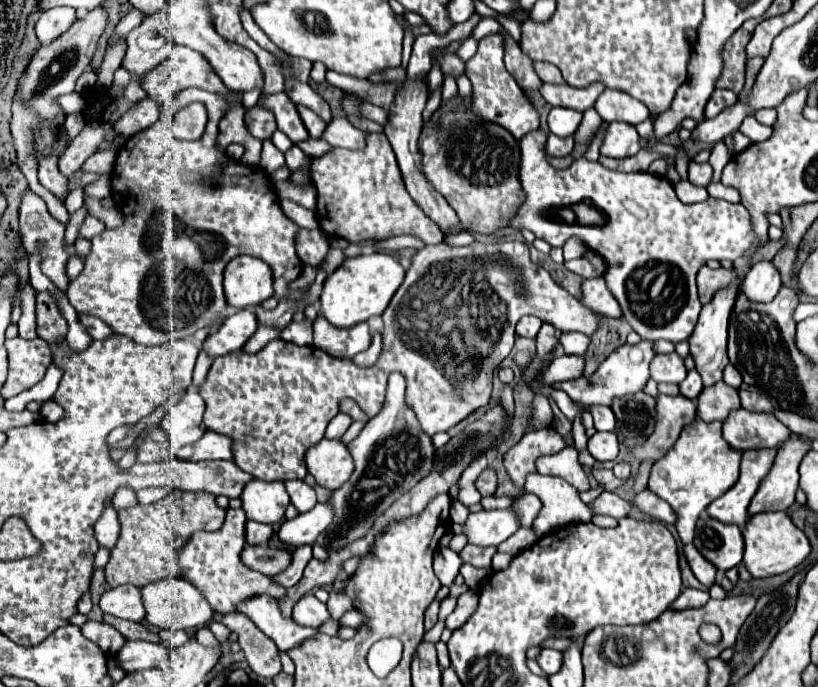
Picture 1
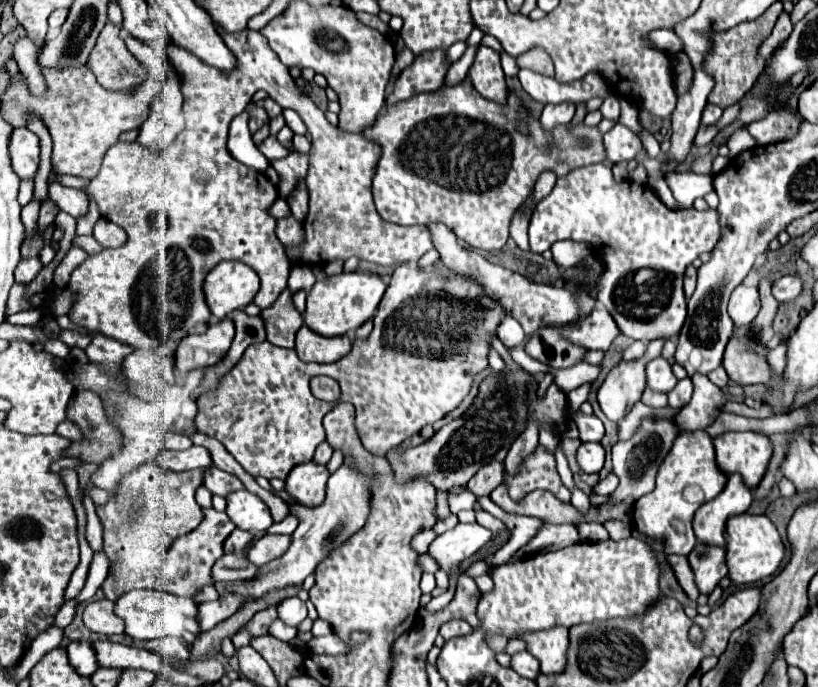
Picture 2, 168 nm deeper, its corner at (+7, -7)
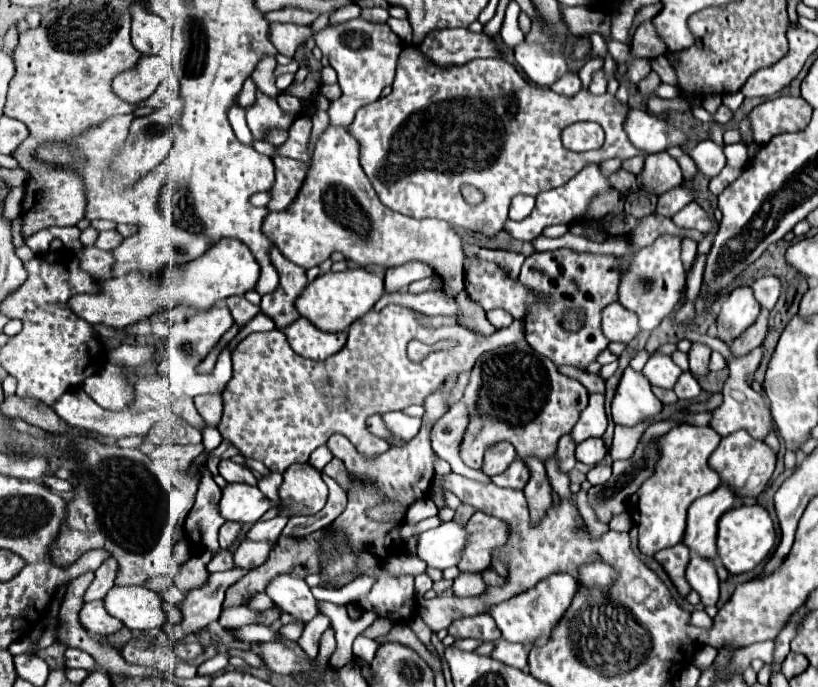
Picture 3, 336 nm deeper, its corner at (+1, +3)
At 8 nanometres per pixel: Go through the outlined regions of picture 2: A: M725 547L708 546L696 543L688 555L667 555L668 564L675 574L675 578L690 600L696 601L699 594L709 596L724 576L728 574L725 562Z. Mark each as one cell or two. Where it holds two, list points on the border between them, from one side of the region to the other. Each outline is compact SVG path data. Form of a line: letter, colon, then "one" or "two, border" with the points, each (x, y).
A: two, border (687, 555), (692, 577), (699, 593)

